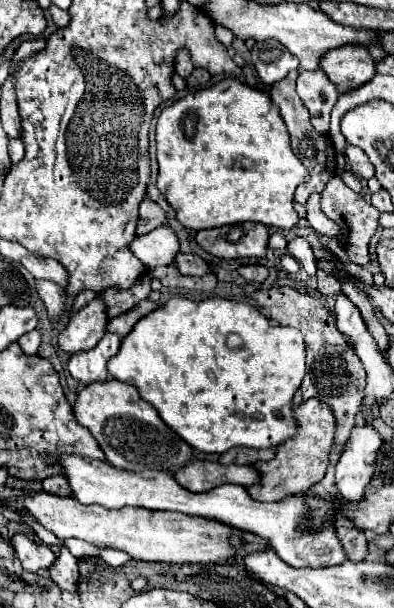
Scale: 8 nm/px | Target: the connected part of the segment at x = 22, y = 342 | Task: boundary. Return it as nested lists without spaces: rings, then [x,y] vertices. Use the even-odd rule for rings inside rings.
[[[31,331],[25,337],[21,337],[17,343],[19,343],[19,347],[23,349],[25,355],[35,355],[37,353],[37,347],[41,343],[41,335],[39,335],[39,331]]]

